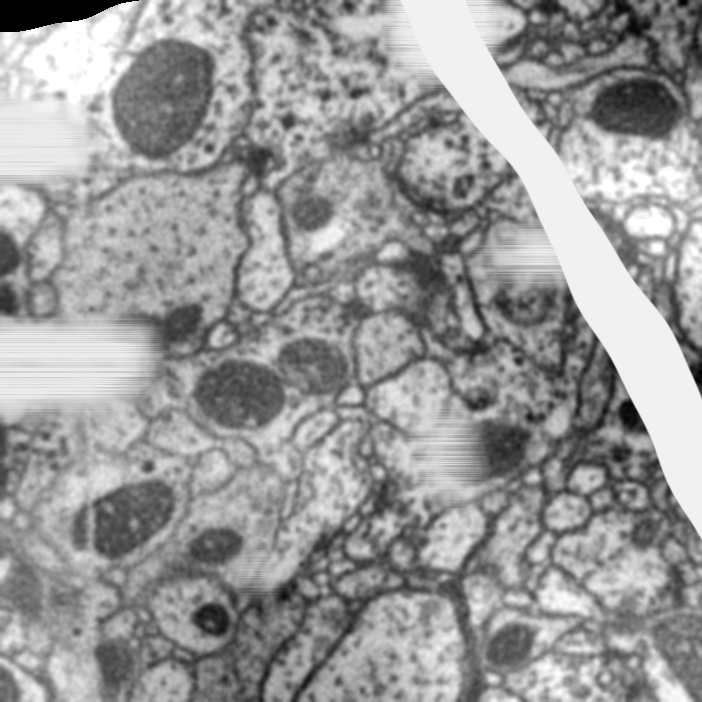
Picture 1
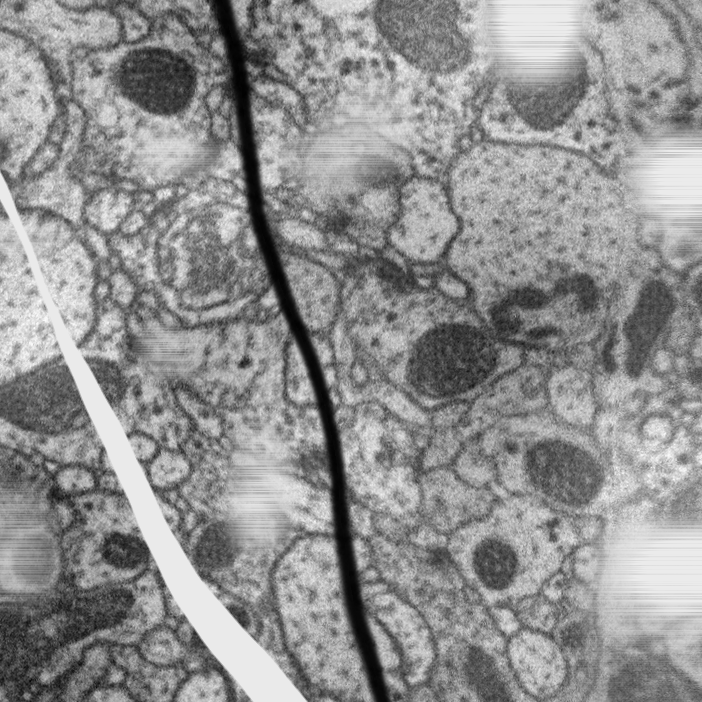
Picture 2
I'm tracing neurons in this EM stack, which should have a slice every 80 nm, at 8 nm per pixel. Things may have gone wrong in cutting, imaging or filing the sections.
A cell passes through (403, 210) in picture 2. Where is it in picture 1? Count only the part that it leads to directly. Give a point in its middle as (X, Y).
(268, 273)

